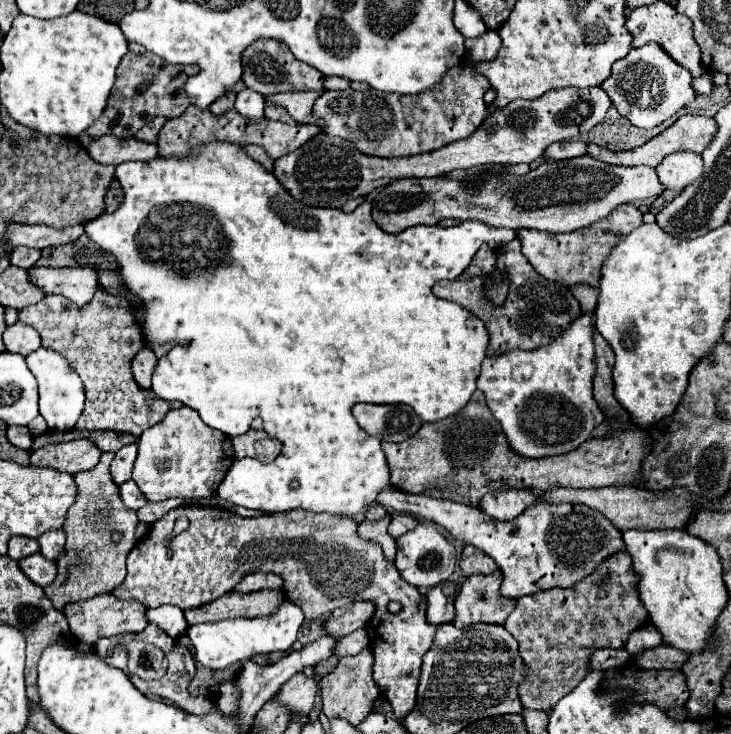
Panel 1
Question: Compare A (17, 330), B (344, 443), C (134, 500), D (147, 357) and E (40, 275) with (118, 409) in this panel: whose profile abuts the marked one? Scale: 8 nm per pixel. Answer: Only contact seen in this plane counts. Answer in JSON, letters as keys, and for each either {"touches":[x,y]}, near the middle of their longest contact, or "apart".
{"A":{"touches":[33,328]},"B":{"touches":[164,398]},"C":"apart","D":{"touches":[132,372]},"E":{"touches":[73,301]}}

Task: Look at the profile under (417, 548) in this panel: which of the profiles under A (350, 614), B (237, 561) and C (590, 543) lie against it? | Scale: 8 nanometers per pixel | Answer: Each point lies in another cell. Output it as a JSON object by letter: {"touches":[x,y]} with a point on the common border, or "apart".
{"A":"apart","B":{"touches":[402,576]},"C":{"touches":[434,523]}}

